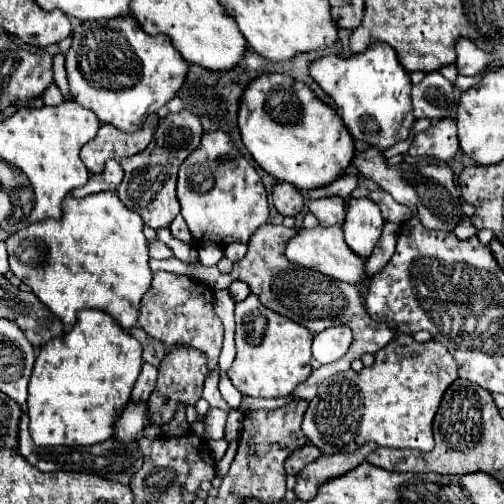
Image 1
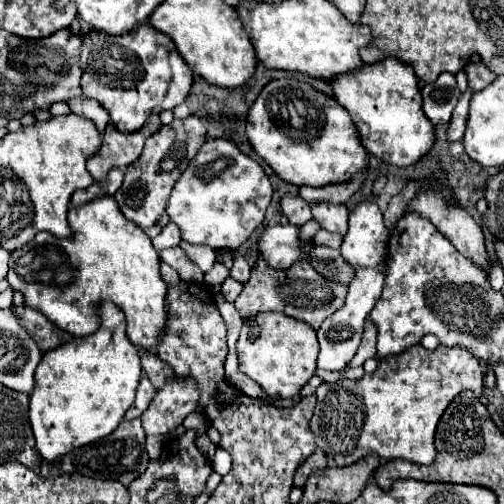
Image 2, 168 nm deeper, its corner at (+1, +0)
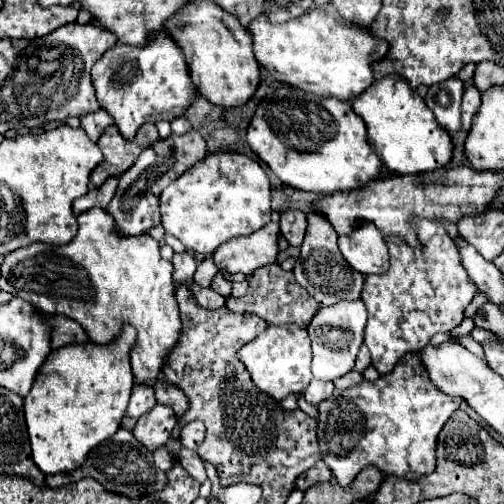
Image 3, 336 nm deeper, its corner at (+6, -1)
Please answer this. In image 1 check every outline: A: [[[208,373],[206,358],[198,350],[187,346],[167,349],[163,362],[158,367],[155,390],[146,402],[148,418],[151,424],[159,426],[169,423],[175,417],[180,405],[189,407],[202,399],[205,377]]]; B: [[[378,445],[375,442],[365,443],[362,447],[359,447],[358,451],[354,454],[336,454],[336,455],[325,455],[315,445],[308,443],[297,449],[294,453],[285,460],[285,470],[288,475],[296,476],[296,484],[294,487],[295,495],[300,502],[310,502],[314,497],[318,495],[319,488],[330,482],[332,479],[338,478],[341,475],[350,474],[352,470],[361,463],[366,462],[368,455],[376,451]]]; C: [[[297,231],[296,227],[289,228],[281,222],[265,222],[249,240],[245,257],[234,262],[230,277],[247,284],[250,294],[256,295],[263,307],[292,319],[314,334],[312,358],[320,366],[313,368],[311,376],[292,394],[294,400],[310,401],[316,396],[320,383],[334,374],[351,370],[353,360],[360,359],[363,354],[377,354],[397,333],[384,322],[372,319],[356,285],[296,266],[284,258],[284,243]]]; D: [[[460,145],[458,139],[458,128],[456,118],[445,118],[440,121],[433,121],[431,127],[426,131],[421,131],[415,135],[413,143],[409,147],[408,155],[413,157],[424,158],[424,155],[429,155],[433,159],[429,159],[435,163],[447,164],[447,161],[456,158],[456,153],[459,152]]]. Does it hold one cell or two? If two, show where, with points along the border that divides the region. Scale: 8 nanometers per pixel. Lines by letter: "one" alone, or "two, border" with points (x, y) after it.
A: one
B: two, border (322, 455), (309, 462), (296, 476)
C: two, border (314, 334), (340, 323), (345, 323), (351, 330), (350, 345), (343, 356), (320, 365)
D: one

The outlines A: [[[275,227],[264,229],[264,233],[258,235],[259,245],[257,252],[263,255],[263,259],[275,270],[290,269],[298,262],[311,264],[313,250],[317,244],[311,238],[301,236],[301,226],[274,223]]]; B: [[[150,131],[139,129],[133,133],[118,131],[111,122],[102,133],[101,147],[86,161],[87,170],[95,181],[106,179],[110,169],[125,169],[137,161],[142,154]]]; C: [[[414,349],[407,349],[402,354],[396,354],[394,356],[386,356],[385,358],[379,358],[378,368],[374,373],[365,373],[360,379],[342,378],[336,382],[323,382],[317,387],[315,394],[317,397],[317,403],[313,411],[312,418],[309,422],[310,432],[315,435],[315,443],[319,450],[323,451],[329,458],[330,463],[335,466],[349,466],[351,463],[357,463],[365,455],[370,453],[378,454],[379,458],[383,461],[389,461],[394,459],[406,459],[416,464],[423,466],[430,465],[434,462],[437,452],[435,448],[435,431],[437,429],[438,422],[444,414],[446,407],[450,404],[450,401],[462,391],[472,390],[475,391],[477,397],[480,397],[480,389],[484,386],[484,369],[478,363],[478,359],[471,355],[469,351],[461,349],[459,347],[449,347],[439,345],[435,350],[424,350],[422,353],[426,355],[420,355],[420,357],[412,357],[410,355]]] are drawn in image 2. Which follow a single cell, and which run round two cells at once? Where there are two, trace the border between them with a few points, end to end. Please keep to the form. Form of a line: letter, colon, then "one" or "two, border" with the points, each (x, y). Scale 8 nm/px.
A: one
B: one
C: one

